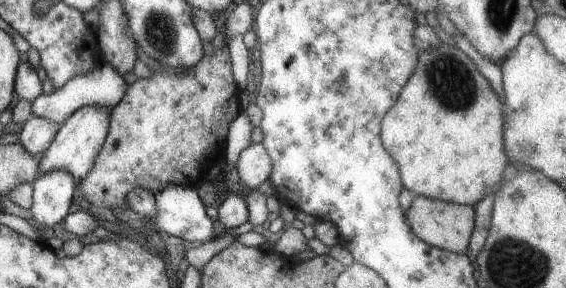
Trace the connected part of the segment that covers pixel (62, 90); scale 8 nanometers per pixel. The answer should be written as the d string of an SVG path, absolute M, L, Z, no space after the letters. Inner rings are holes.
M104 59L97 64L91 71L84 74L74 75L68 78L60 88L54 89L50 94L40 93L31 102L30 112L34 117L44 118L56 126L61 124L68 118L70 110L77 106L92 104L98 108L111 108L123 97L126 91L126 82L122 79L113 68Z

